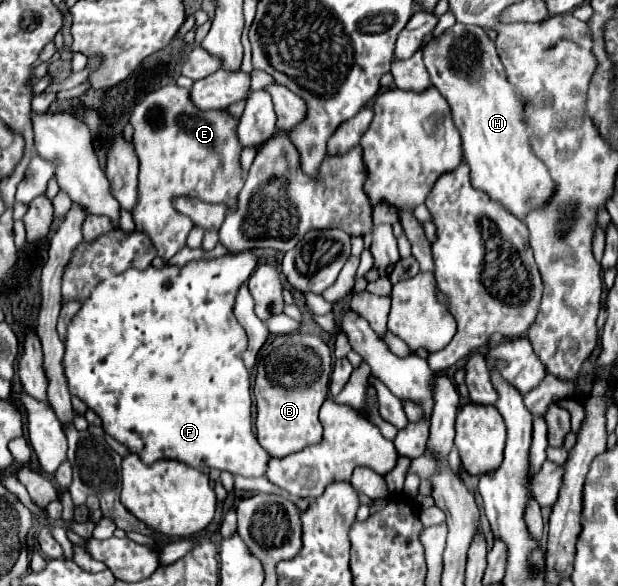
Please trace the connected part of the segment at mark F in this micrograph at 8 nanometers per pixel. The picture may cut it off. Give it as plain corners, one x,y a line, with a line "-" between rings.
247,250
247,252
227,254
227,256
211,258
211,260
193,260
181,268
167,264
163,268
149,266
147,270
129,270
129,272
111,276
109,280
101,282
91,292
91,298
81,306
81,310
71,320
69,332
67,332
67,342
65,342
65,360
63,360
71,394
79,396
91,410
95,410
95,414
103,420
105,432
111,434
121,444
125,444
131,452
137,452
145,464
153,464
155,460
171,458
171,460
185,462
187,466
193,466
199,470
217,468
217,470
227,470
231,474
241,474
245,478
265,476
265,468
267,468
271,456
261,448
261,444
257,442
253,428
251,428
251,388
249,388
249,372
243,364
243,352
247,350
247,336
233,314
237,288
249,280
255,266
257,266
257,258
253,252

